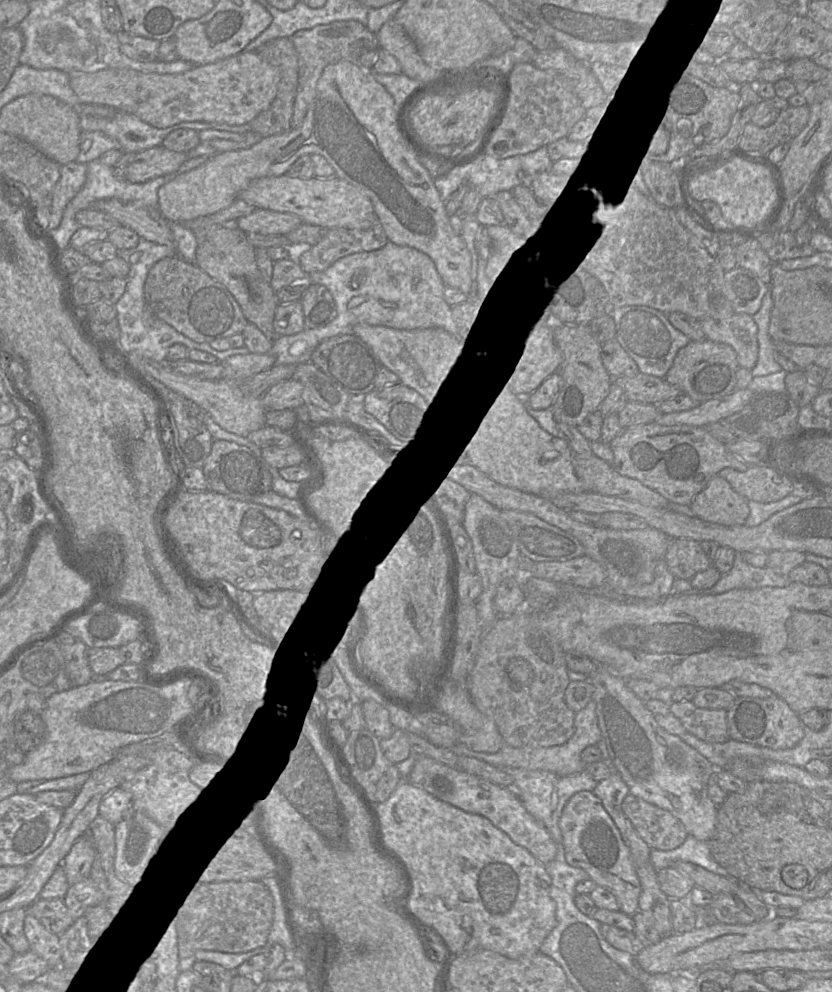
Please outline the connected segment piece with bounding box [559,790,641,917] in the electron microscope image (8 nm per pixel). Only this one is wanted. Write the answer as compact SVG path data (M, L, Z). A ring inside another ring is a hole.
M591 791L575 793L562 811L559 827L567 863L583 869L598 886L612 892L620 910L633 917L639 910L640 880L631 851L601 800Z

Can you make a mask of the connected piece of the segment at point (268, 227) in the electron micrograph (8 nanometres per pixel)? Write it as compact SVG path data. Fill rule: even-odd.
M255 209L251 214L237 219L238 228L245 233L262 235L286 235L300 227L301 224L303 224L303 221L297 215L268 209Z

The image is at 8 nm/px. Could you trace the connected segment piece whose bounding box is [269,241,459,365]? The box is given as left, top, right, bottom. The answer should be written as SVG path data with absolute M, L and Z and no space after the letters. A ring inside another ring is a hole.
M388 241L381 249L350 254L336 261L326 270L314 272L309 276L312 283L323 285L331 292L337 305L338 315L324 327L305 329L295 335L279 336L269 352L275 356L276 365L312 362L312 353L320 343L334 336L353 334L353 328L359 323L400 330L442 328L454 337L459 337L459 330L452 316L452 307L444 298L446 284L438 273L434 261L415 248Z

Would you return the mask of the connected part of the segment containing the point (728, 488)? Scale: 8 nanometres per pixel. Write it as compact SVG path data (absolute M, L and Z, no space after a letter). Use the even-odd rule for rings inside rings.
M719 475L710 479L689 508L694 516L725 526L744 525L750 513L748 500Z

